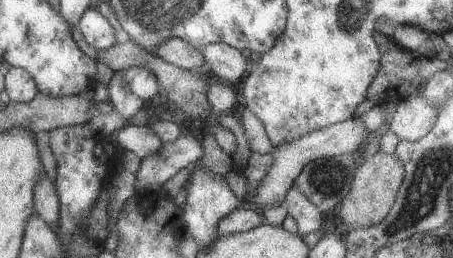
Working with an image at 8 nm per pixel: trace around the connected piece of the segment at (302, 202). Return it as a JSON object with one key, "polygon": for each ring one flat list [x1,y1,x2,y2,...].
{"polygon":[[294,181,286,191,284,206,287,208,288,215,296,221,297,233,301,237,321,229,324,224,324,216,308,201,307,197,304,197,304,194,298,191]]}

